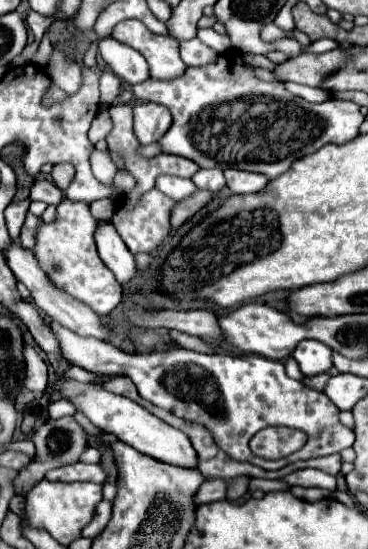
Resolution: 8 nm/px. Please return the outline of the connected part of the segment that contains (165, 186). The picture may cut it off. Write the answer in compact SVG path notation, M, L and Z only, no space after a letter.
M159 175L155 187L175 201L189 197L197 189L191 179L181 179L181 177L171 177L171 175Z

